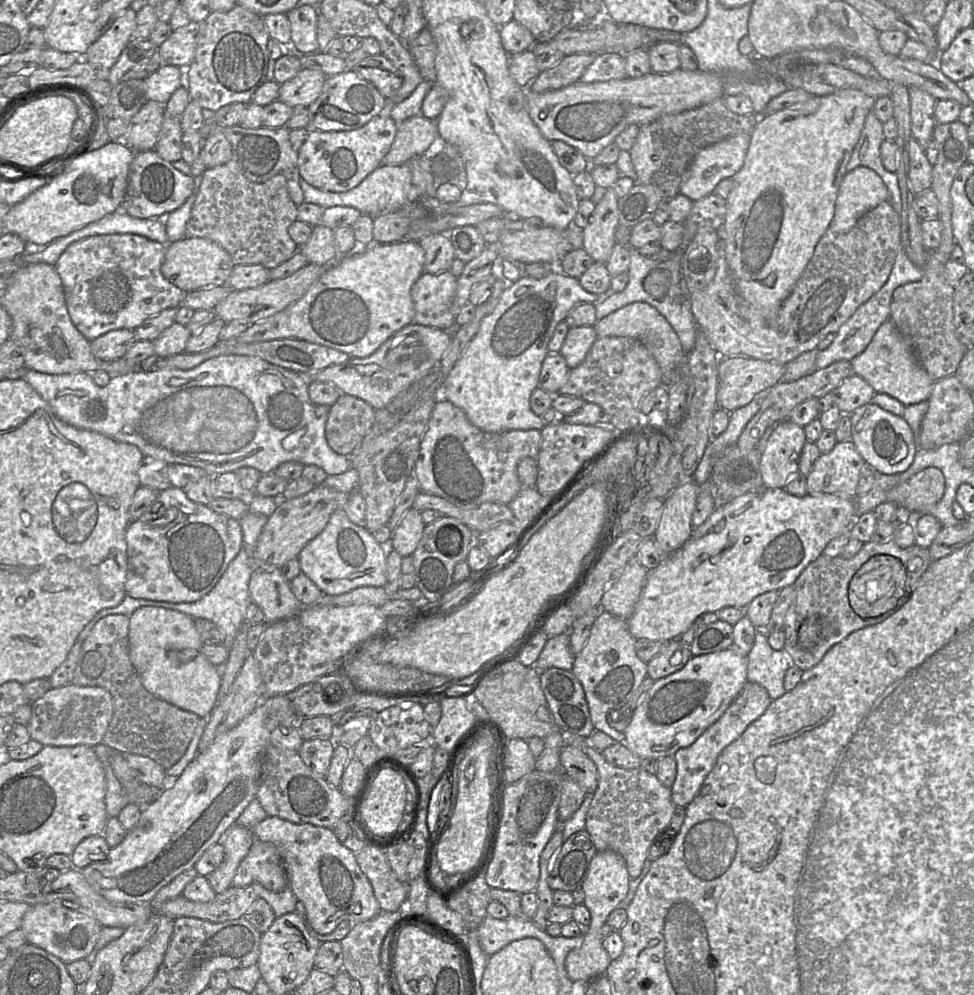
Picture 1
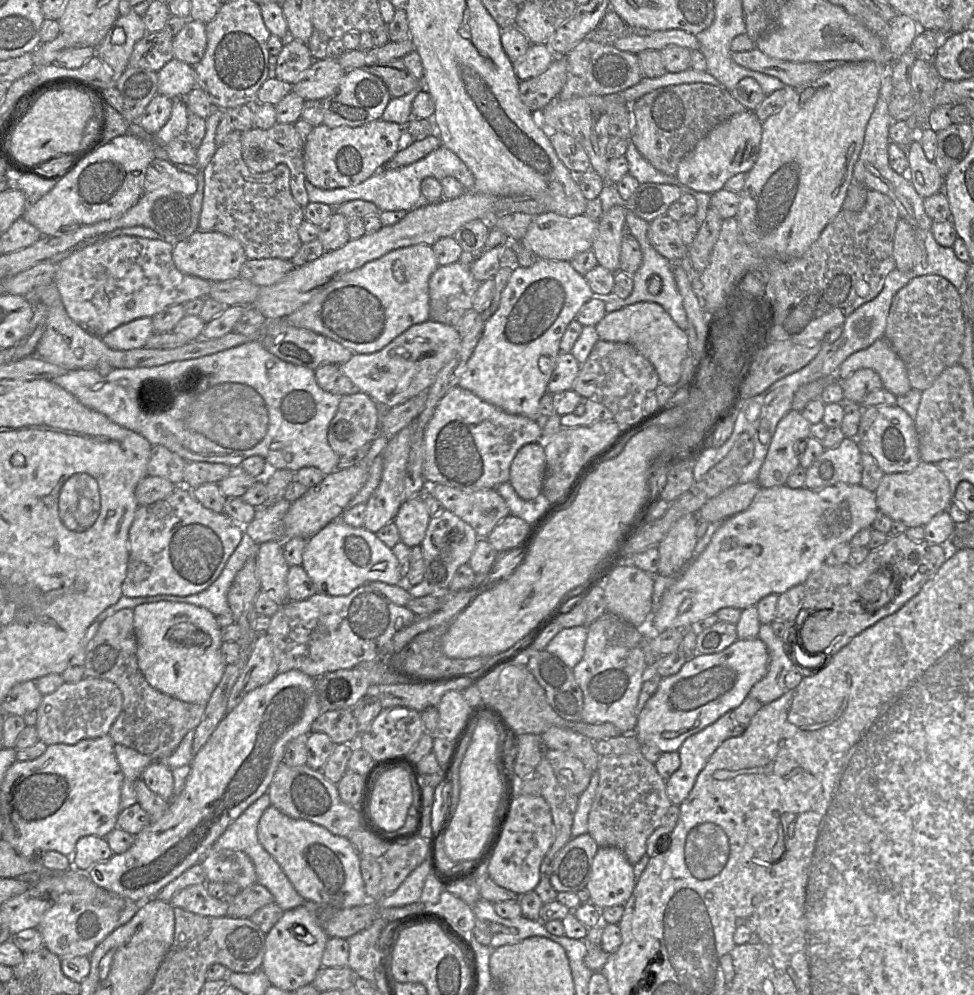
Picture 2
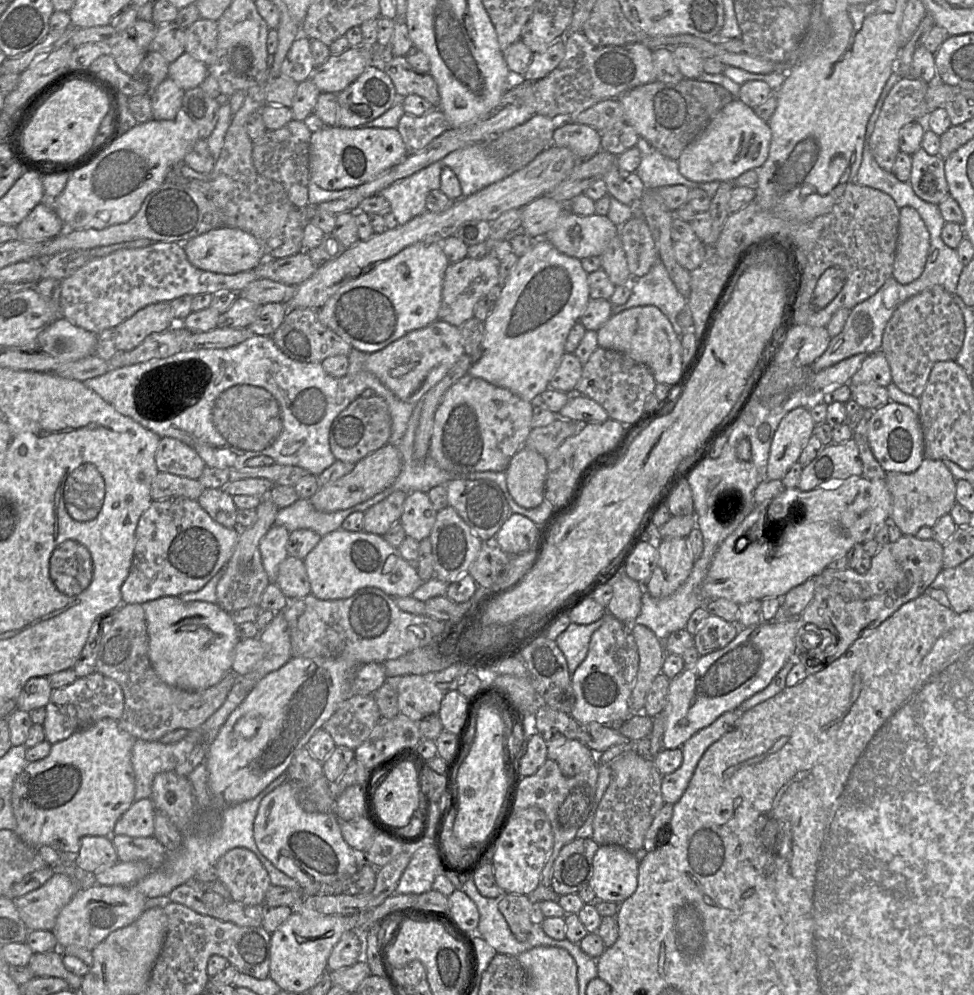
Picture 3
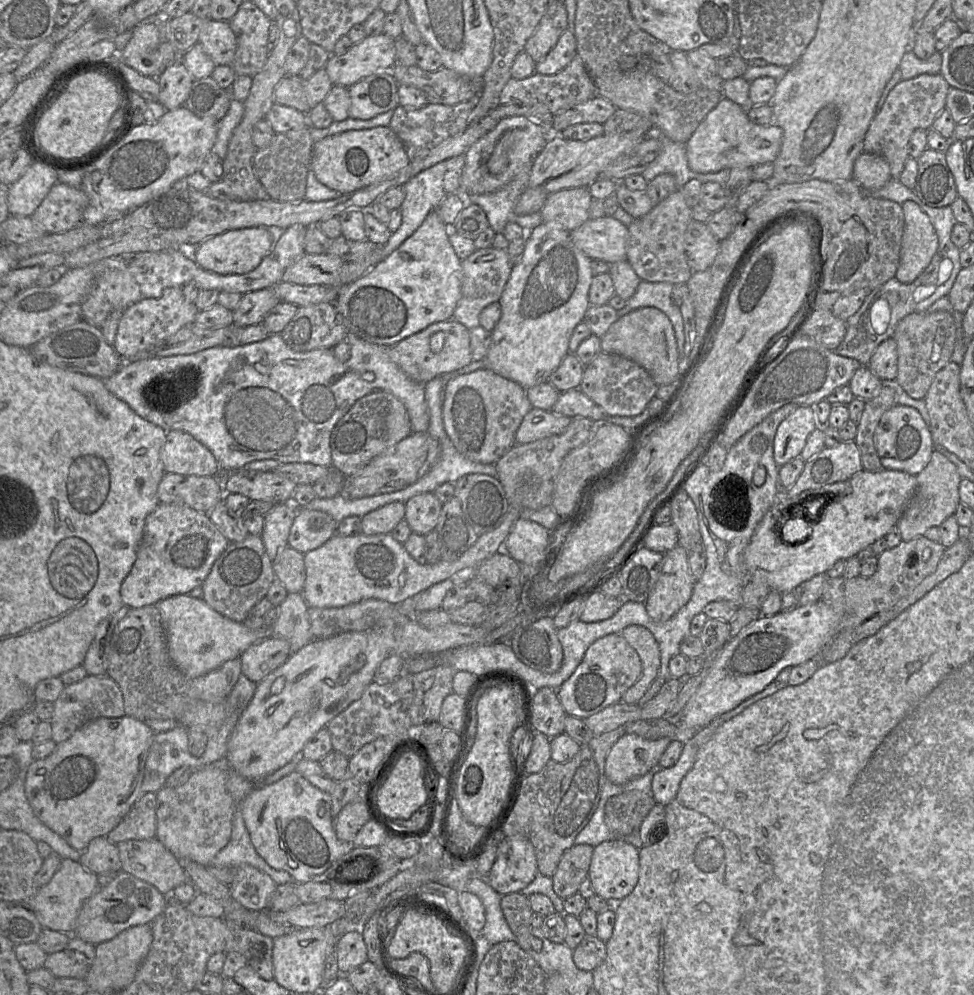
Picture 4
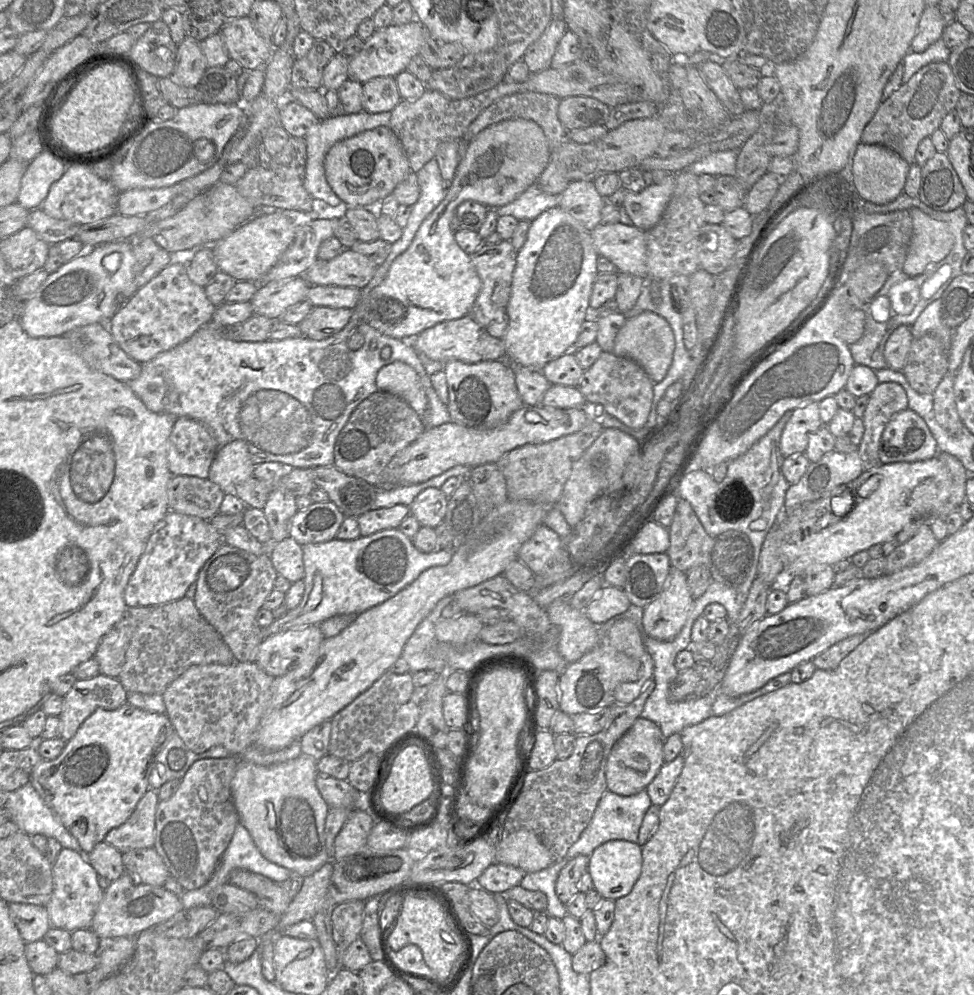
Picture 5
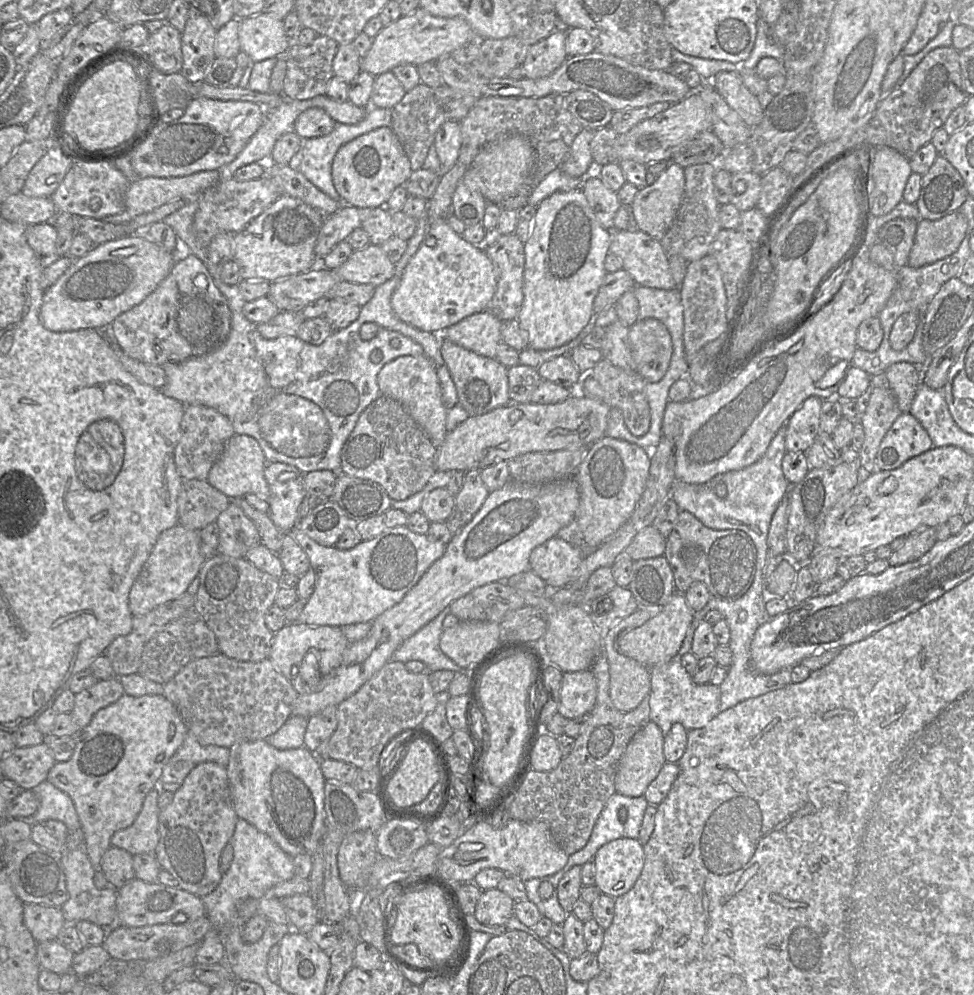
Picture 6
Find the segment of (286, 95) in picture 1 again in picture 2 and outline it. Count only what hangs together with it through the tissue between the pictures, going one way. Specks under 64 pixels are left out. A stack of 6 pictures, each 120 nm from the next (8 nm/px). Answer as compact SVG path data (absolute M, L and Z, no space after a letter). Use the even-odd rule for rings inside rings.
M328 56L314 60L311 66L292 85L292 92L307 100L320 100L328 97L338 87L346 71L336 57Z

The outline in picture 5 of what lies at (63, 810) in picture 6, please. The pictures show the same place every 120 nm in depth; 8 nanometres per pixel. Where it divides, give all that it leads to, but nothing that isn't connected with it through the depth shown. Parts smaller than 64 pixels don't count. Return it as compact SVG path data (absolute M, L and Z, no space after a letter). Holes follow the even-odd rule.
M31 783L7 793L4 808L19 831L30 836L42 834L47 838L55 838L63 848L84 854L79 842L45 804Z

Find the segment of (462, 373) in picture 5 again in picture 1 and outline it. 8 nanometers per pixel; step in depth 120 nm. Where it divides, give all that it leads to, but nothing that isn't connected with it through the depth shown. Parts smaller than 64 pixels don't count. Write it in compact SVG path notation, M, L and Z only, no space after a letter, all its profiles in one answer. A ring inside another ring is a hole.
M439 397L420 443L420 450L414 466L414 476L418 480L421 492L441 497L463 510L475 509L485 502L508 505L523 488L517 475L519 461L524 457L537 460L540 446L541 431L539 430L483 432L468 420L460 408L443 397Z

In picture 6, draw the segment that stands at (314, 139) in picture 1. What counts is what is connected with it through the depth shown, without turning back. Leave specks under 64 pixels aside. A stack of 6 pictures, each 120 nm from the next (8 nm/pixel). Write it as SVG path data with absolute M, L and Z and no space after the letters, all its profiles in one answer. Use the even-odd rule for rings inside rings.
M380 127L341 146L333 159L331 176L343 204L382 208L394 189L406 183L411 172L409 158L395 133L390 127Z

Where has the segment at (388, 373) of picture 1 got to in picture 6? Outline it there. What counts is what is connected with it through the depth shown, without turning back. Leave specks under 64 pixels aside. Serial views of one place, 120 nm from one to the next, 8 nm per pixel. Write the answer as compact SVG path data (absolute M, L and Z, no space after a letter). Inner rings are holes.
M482 311L465 317L458 323L441 332L440 338L445 338L453 343L470 350L478 355L495 358L497 347L502 342L502 321L488 311Z

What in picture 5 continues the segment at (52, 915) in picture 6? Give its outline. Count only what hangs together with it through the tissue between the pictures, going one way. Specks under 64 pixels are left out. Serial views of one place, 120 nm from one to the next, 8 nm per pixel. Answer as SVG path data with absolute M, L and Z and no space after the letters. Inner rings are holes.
M12 902L8 903L8 909L12 921L26 943L43 939L52 927L44 906Z

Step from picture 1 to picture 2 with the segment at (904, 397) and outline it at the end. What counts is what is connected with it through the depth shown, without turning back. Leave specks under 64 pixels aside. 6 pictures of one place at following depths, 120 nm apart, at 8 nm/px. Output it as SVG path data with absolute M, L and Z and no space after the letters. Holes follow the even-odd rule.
M884 337L850 355L839 367L836 379L843 381L864 368L874 370L880 376L883 388L895 396L905 395L912 389L904 362Z

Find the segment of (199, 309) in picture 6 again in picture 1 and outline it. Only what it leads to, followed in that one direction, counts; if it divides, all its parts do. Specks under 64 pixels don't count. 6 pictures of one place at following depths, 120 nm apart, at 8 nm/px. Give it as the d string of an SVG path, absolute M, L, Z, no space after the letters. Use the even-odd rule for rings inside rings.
M117 329L109 331L90 342L92 354L105 362L111 362L125 355L136 342L133 330Z

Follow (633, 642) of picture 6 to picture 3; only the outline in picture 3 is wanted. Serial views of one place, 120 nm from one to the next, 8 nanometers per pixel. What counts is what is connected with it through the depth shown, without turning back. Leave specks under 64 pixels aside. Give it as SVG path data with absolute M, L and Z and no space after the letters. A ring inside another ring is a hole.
M687 538L662 539L658 546L658 562L644 590L656 599L673 594L688 578L694 556Z

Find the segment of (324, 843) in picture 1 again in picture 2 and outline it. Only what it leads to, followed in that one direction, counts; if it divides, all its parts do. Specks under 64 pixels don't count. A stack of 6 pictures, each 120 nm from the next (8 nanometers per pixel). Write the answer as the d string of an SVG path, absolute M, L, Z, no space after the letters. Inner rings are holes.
M272 805L264 811L259 820L257 837L304 900L335 908L360 906L368 901L360 871L360 858L348 838L334 835L323 826L313 822L290 818Z

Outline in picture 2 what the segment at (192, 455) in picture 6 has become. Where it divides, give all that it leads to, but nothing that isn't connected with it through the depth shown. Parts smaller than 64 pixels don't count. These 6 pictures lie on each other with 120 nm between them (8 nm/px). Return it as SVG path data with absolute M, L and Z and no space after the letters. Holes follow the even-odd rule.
M153 445L147 467L148 476L159 476L176 485L183 485L188 462L162 445Z

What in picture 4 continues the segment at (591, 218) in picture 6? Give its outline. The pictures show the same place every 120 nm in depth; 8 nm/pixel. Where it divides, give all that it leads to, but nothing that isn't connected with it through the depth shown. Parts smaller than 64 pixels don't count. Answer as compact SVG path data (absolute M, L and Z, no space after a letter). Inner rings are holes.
M543 222L529 231L520 260L513 264L510 277L499 299L501 317L491 331L491 344L483 359L485 368L527 389L547 381L570 353L569 341L590 306L589 289L594 276L591 260L572 242L570 232L554 222Z

